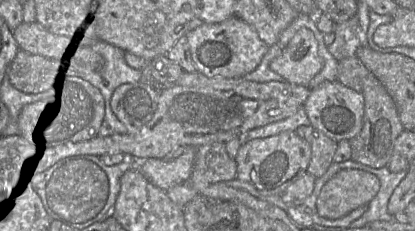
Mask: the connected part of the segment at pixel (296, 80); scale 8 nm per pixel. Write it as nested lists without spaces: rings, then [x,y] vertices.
[[[308,28],[299,29],[282,53],[270,62],[270,69],[285,81],[304,86],[308,86],[322,67],[317,39]]]

